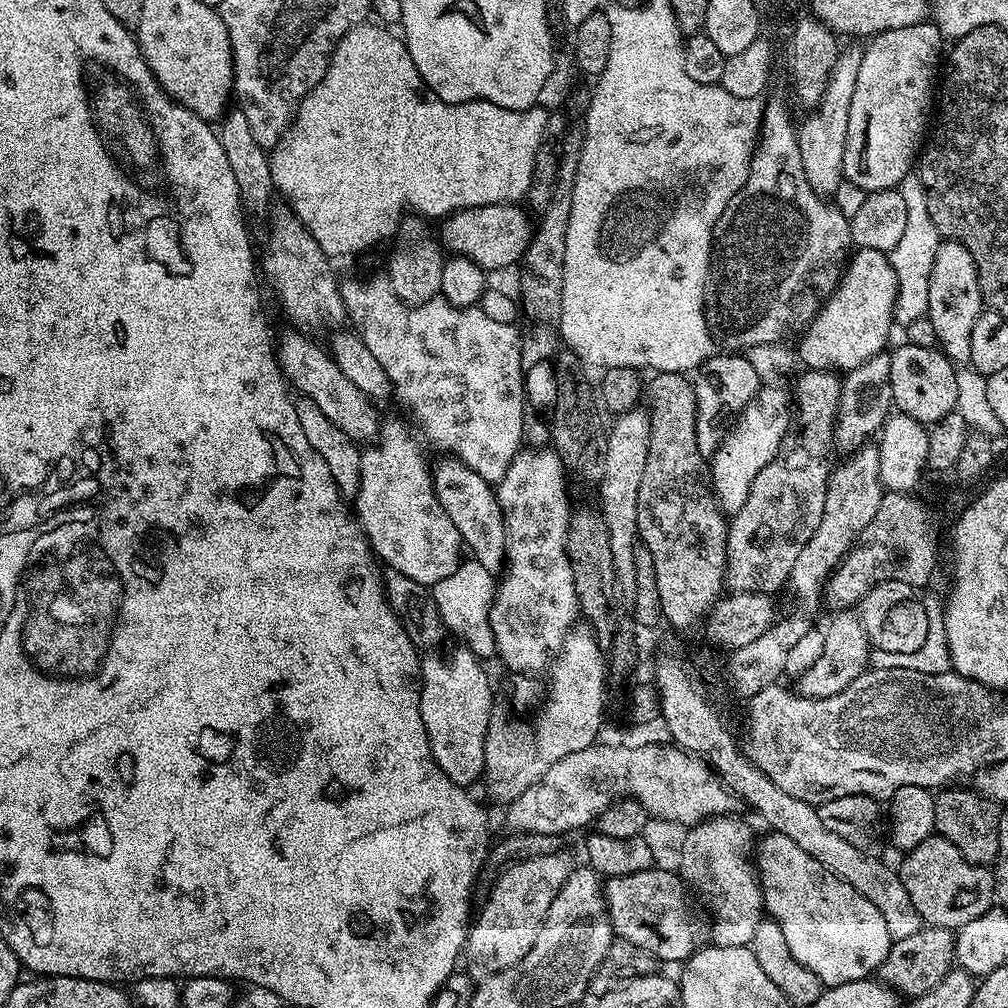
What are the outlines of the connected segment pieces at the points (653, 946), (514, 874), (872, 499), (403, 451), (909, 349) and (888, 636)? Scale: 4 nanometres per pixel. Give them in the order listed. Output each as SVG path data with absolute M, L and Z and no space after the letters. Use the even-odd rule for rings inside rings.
M653 866L638 874L625 876L609 876L603 881L604 905L608 908L608 917L612 923L613 933L626 942L634 942L634 946L642 946L642 950L650 950L656 955L657 961L677 960L683 962L697 951L709 939L710 928L702 917L696 913L692 905L690 889L684 883L679 871L667 872L664 868Z
M564 855L521 860L497 875L484 909L481 912L479 909L478 915L471 921L468 943L462 953L463 963L468 963L466 971L473 981L479 982L502 970L510 970L510 966L522 962L522 958L530 954L530 946L534 946L538 930L550 910L550 902L558 898L558 890L562 890L566 878L572 873L574 861Z
M875 443L863 444L857 452L847 457L845 464L833 467L828 478L826 506L814 538L806 542L806 547L798 553L794 570L790 570L788 584L796 591L796 596L804 604L820 604L824 595L824 585L832 576L832 571L840 567L848 551L852 549L860 532L870 526L870 518L878 514L878 506L886 491L880 481L880 450Z
M385 423L379 433L378 443L365 447L360 453L360 461L362 474L354 501L354 515L368 537L373 552L387 567L398 570L414 582L431 586L442 582L442 578L450 578L450 574L454 574L454 570L462 563L462 541L458 526L450 522L438 502L432 485L432 468L424 461L424 452L416 445L415 438L402 425Z
M900 342L890 352L890 390L893 405L903 415L917 420L919 424L937 424L946 414L956 411L958 402L957 365L953 364L939 347L927 348Z
M887 580L874 586L862 597L858 615L868 635L869 645L877 652L914 654L914 650L922 650L926 643L928 619L924 602L917 589L911 588L909 584Z

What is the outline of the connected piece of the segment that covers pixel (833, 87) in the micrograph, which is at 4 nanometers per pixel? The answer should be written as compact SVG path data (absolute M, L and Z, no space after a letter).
M856 42L849 44L852 44L849 46L849 48L847 48L847 46L841 47L840 53L834 62L834 70L830 74L830 82L826 82L826 90L822 94L819 104L817 104L815 108L811 109L811 111L807 113L808 117L806 117L804 121L799 121L798 131L796 134L798 150L802 154L802 170L806 174L806 182L810 182L810 186L813 188L813 190L825 198L831 197L831 192L838 191L840 184L842 185L842 181L844 180L844 143L846 142L846 122L850 118L850 98L854 98L854 82L858 78L858 66L862 66L862 54L864 53L863 47L861 47L861 45Z

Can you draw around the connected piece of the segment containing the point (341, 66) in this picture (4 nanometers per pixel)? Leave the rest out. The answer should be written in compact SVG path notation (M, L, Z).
M365 22L363 24L359 24L358 26L354 26L346 33L346 35L342 37L342 39L338 42L338 46L334 50L332 61L326 70L326 74L322 78L322 82L318 82L318 86L314 86L314 90L307 92L303 100L300 101L300 106L296 110L292 127L284 133L282 139L280 139L280 143L276 145L270 156L270 163L272 165L272 182L275 191L279 193L279 195L281 192L281 194L288 199L287 207L291 209L291 211L295 212L296 217L304 223L306 230L308 230L314 238L314 242L318 242L318 246L320 246L325 254L330 258L337 258L336 256L348 256L351 254L351 252L360 252L363 250L363 248L368 248L371 246L371 244L376 244L379 242L379 240L386 239L387 236L393 235L395 237L400 226L400 221L405 213L407 213L404 212L407 210L407 208L412 211L409 213L415 214L420 218L429 218L428 216L440 216L439 218L447 218L451 216L453 212L460 211L461 208L477 208L478 206L486 206L488 204L486 202L486 194L490 190L490 181L492 180L492 172L490 171L492 164L490 163L490 158L488 157L487 148L487 124L488 119L490 118L490 109L463 108L461 104L448 104L445 100L440 100L432 92L427 91L424 86L424 79L420 77L418 70L414 66L414 62L410 58L408 47L404 45L403 39L401 39L397 33L395 36L395 34L392 32L395 31L389 30L387 27L381 26L379 23Z

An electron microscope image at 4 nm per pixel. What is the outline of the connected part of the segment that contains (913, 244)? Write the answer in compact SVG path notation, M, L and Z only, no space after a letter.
M909 174L898 185L898 191L906 202L906 234L894 246L890 254L894 274L898 278L898 294L894 306L893 321L897 325L905 326L922 319L928 315L928 303L930 302L930 270L934 270L934 258L938 254L942 243L939 230L934 226L930 218L930 210L926 210L926 194L919 175Z

